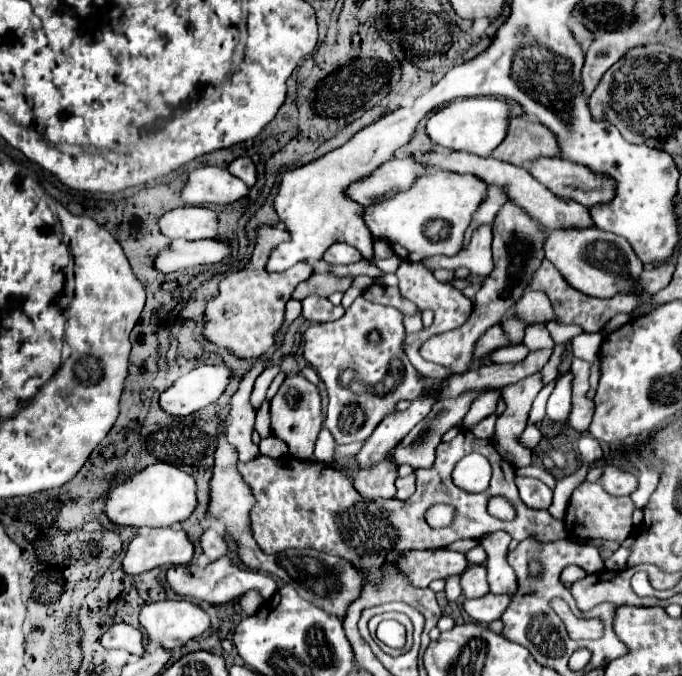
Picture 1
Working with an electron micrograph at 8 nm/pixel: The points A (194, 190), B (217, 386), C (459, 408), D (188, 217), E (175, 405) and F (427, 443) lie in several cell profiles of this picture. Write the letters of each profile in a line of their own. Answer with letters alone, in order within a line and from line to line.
A
B E
C F
D

